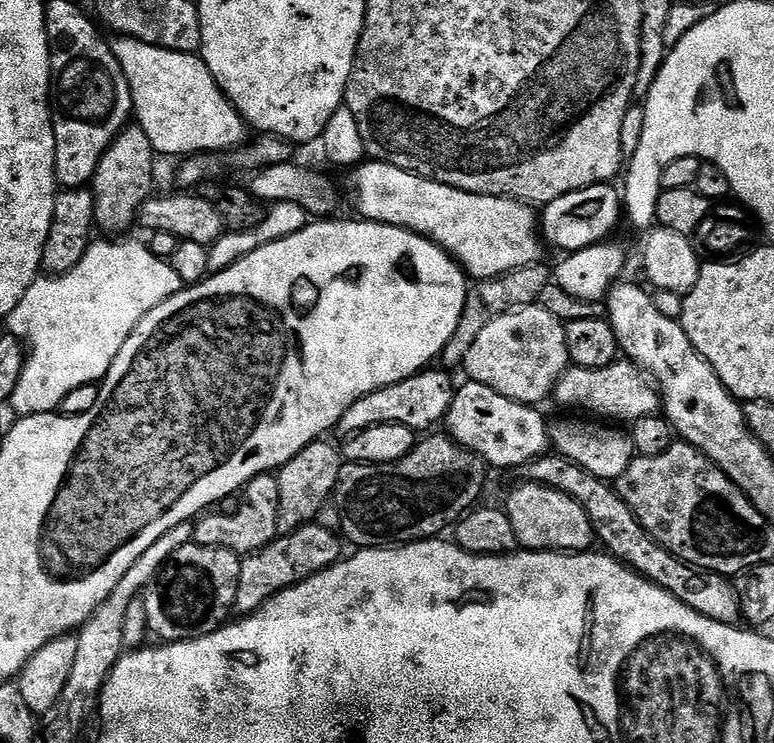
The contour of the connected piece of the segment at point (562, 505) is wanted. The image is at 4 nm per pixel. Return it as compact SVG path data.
M531 482L521 483L521 488L516 488L508 496L506 511L510 518L510 526L514 526L517 545L521 549L529 552L562 552L565 554L575 554L589 551L594 544L594 533L590 518L586 518L586 510L574 502L566 494L562 494L553 488L545 488L543 484L533 484Z

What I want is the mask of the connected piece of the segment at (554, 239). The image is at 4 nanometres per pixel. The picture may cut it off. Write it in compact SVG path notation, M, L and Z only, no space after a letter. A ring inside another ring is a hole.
M611 183L595 184L589 188L578 190L574 194L562 194L562 198L554 198L554 202L543 205L542 208L542 240L549 249L561 248L561 253L571 254L580 252L595 244L605 243L608 236L616 227L622 224L622 196L619 191L612 189Z

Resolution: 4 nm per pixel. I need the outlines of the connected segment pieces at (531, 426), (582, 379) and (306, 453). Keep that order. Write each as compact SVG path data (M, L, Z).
M468 380L452 393L450 410L446 417L446 432L466 450L478 454L493 469L520 470L531 460L545 455L550 448L549 425L544 425L543 418L536 412L539 411L533 405L502 398L498 390L490 390L490 386Z
M617 362L598 370L569 367L556 383L554 400L564 408L581 408L592 416L601 416L599 419L604 422L631 422L638 418L657 415L662 408L659 391L649 383L645 373L631 362Z
M321 438L306 446L290 462L286 462L278 470L278 533L293 532L302 526L313 523L318 510L333 499L338 474L345 461L339 447L327 444L327 439Z

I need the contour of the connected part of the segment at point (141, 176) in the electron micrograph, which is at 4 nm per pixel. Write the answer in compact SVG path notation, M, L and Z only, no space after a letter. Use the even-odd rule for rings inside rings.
M129 126L119 132L115 142L102 154L94 174L90 191L94 198L96 228L101 233L124 232L137 223L140 207L153 195L152 175L156 172L157 157L150 146L150 138L138 126Z

